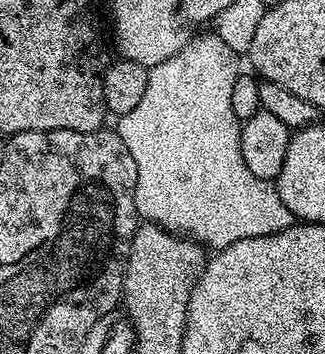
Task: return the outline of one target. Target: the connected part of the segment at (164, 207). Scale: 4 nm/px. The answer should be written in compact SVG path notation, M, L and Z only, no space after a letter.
M198 32L175 56L149 70L147 88L136 108L116 119L115 133L135 160L135 208L138 219L171 230L216 252L239 240L283 232L295 219L270 179L255 176L243 164L241 123L231 112L231 87L239 73L239 56L215 32Z

